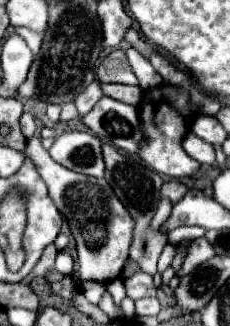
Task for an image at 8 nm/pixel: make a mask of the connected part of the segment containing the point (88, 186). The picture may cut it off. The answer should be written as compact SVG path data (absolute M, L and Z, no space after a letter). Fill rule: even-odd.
M37 136L27 140L27 148L23 154L35 164L39 176L45 180L49 188L49 196L55 200L57 210L67 218L69 228L77 240L77 252L79 252L79 258L77 258L79 276L77 278L81 282L103 282L103 284L119 278L129 258L129 246L133 240L135 220L123 208L121 200L117 200L107 180L77 174L53 162L49 152L41 144L41 138Z

